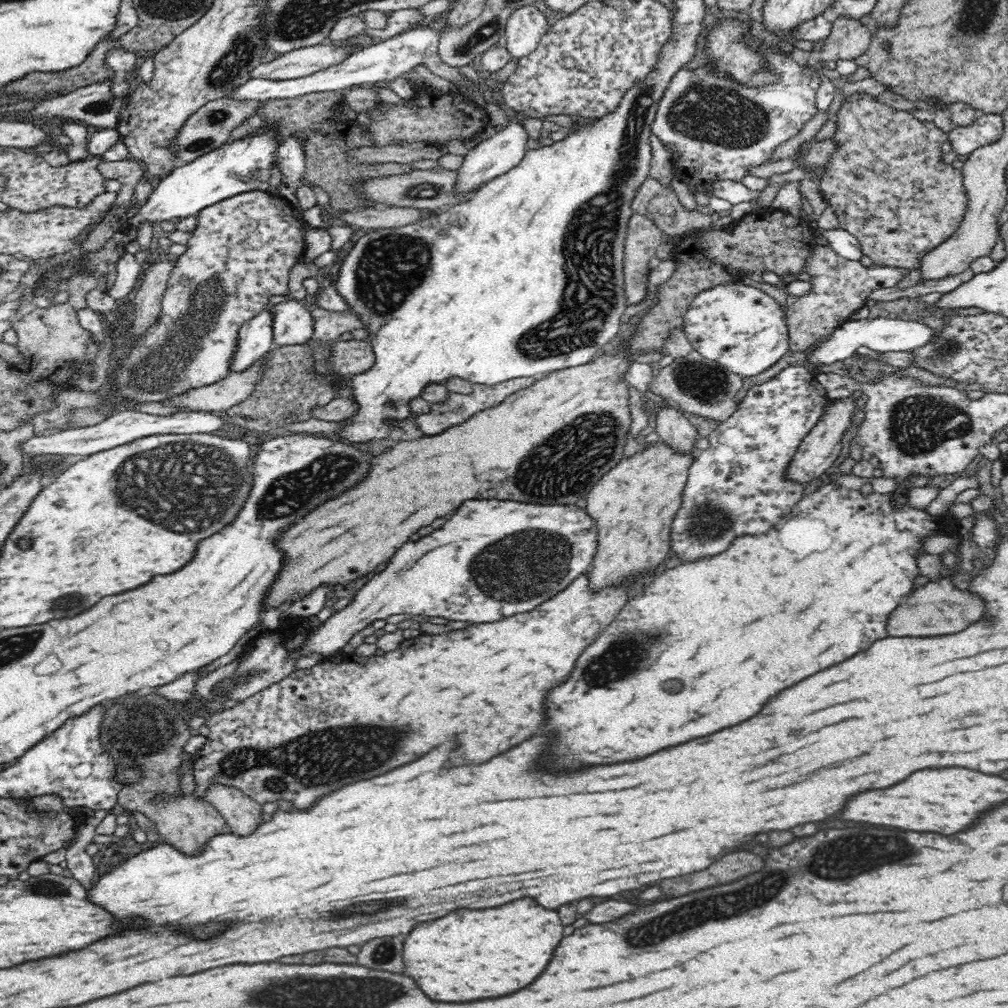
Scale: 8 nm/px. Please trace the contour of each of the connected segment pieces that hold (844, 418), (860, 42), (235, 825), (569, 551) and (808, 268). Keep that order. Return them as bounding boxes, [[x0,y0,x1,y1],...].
[[785,398,854,484],[790,15,872,66],[206,783,262,836],[290,500,598,659],[785,245,911,351]]

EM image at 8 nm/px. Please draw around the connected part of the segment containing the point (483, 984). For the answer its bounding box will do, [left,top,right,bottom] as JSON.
[404,898,562,1002]

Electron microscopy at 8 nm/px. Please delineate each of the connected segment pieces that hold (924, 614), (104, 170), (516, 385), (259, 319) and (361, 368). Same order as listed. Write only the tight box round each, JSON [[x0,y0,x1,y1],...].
[[886,577,984,636],[98,159,144,208],[414,376,539,436],[230,307,273,372],[328,339,374,376]]

